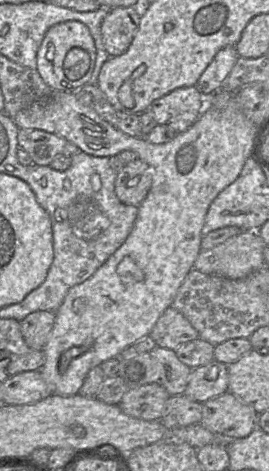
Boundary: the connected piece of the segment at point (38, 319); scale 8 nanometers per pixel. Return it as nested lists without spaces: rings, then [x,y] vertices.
[[[35,311],[21,322],[21,332],[26,344],[35,350],[42,350],[54,326],[56,313]]]

